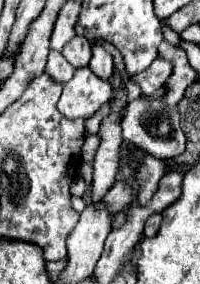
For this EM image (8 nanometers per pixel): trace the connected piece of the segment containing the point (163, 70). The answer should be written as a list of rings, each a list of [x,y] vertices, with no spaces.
[[[158,57],[158,59],[154,59],[154,63],[146,71],[132,75],[132,79],[140,85],[144,95],[154,95],[154,91],[160,89],[170,79],[170,75],[172,75],[170,63],[166,63],[166,59]]]

